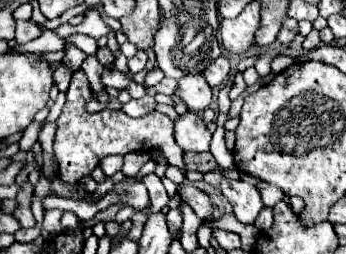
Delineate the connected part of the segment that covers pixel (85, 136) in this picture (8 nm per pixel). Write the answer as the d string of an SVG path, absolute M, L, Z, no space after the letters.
M82 70L74 72L72 84L70 84L66 96L68 96L68 100L64 104L64 110L62 110L60 118L58 118L58 122L56 122L58 124L58 132L56 132L56 140L54 140L54 156L56 156L56 162L58 162L58 178L62 182L78 182L80 178L92 174L92 170L106 156L112 156L112 154L122 154L124 156L128 152L148 152L148 150L164 152L164 156L168 158L170 166L176 166L182 172L186 172L186 168L184 168L184 150L176 144L176 140L172 136L172 126L174 124L172 124L172 120L166 114L154 112L154 116L142 116L142 118L130 118L121 110L102 110L102 112L96 112L96 114L88 114L84 110L84 104L92 98L92 92L90 92L86 74Z

